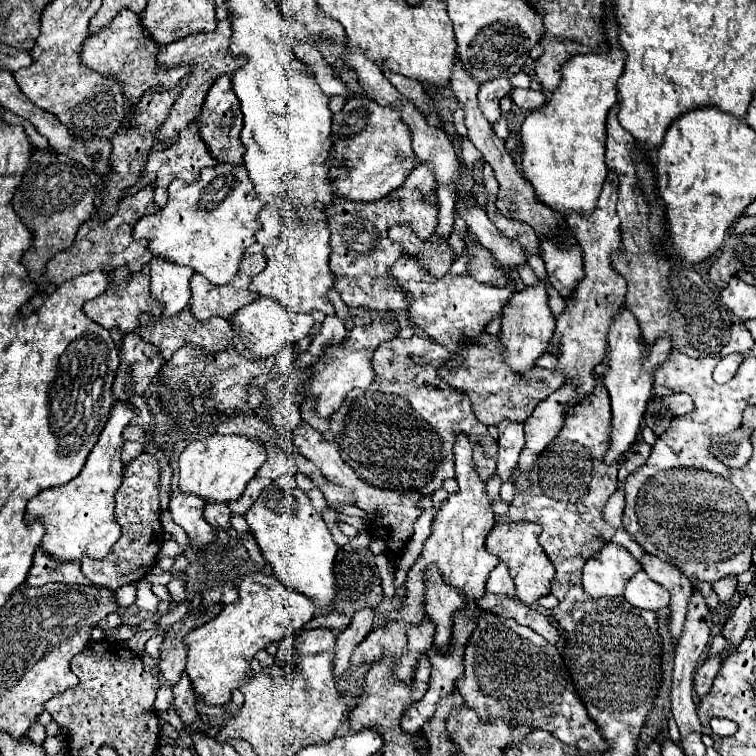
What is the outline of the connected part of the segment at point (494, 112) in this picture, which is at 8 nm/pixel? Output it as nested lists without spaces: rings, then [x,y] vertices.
[[[508,76],[490,80],[488,84],[482,84],[482,86],[480,86],[480,92],[478,92],[480,110],[482,110],[484,118],[486,118],[490,124],[496,124],[498,118],[502,116],[500,98],[508,96],[510,90],[512,90],[512,86],[510,86],[510,78],[508,78]]]

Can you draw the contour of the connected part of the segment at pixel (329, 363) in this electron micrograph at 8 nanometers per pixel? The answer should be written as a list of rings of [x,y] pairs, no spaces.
[[[376,322],[376,324],[368,324],[368,326],[356,326],[352,330],[348,330],[346,338],[336,346],[328,346],[322,354],[322,358],[308,368],[310,378],[306,378],[300,386],[294,384],[292,392],[300,392],[306,398],[312,398],[316,402],[314,410],[320,418],[330,418],[340,404],[344,402],[346,394],[354,388],[366,388],[372,384],[374,380],[374,372],[370,366],[372,354],[376,350],[376,346],[384,340],[392,340],[398,332],[398,326],[388,324],[388,322]]]

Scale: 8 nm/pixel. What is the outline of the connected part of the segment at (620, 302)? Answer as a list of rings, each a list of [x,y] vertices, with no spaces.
[[[608,172],[608,178],[604,182],[602,194],[598,198],[598,206],[592,214],[572,214],[566,218],[570,232],[578,240],[582,254],[584,254],[584,278],[580,280],[578,288],[574,290],[572,298],[566,300],[566,308],[562,316],[556,322],[554,336],[548,344],[548,350],[544,356],[536,360],[534,366],[560,372],[566,378],[566,384],[576,386],[578,396],[572,398],[568,404],[580,402],[584,396],[588,396],[594,388],[594,366],[600,364],[606,356],[608,348],[608,330],[620,308],[624,306],[624,294],[626,294],[626,282],[612,270],[610,266],[610,254],[620,250],[620,220],[616,216],[616,176]]]

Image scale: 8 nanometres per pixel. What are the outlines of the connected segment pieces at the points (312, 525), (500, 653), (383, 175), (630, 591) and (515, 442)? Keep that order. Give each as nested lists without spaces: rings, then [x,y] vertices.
[[[270,484],[260,494],[260,500],[256,500],[248,510],[246,522],[262,550],[262,556],[272,566],[272,574],[282,584],[288,584],[294,592],[308,596],[322,610],[332,610],[336,606],[334,558],[338,546],[334,544],[326,522],[314,510],[308,494],[300,488],[284,490]]]
[[[482,612],[468,640],[464,666],[466,672],[460,682],[456,682],[456,690],[464,698],[464,706],[472,708],[480,720],[510,718],[518,724],[530,724],[584,754],[602,754],[610,750],[608,740],[604,740],[604,734],[588,716],[556,646],[548,644],[534,630],[514,620]]]
[[[350,98],[344,108],[332,116],[330,140],[334,150],[342,154],[346,178],[336,184],[336,194],[358,202],[374,202],[400,188],[406,176],[416,166],[416,156],[410,148],[408,126],[400,120],[398,112],[380,106],[374,100]]]
[[[640,570],[638,574],[634,574],[624,590],[624,598],[642,610],[652,610],[658,612],[664,606],[668,606],[670,602],[670,594],[656,582],[652,582],[644,570]]]
[[[502,422],[498,424],[498,478],[502,482],[508,482],[512,478],[512,470],[516,468],[516,460],[520,456],[520,450],[524,448],[524,424],[514,422]]]

